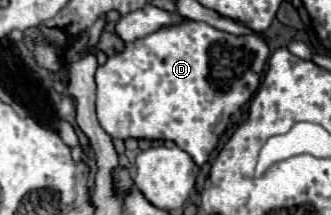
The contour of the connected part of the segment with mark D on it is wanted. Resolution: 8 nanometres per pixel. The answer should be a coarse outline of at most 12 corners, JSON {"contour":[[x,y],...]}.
{"contour":[[205,22],[95,74],[99,124],[201,166],[269,48]]}

